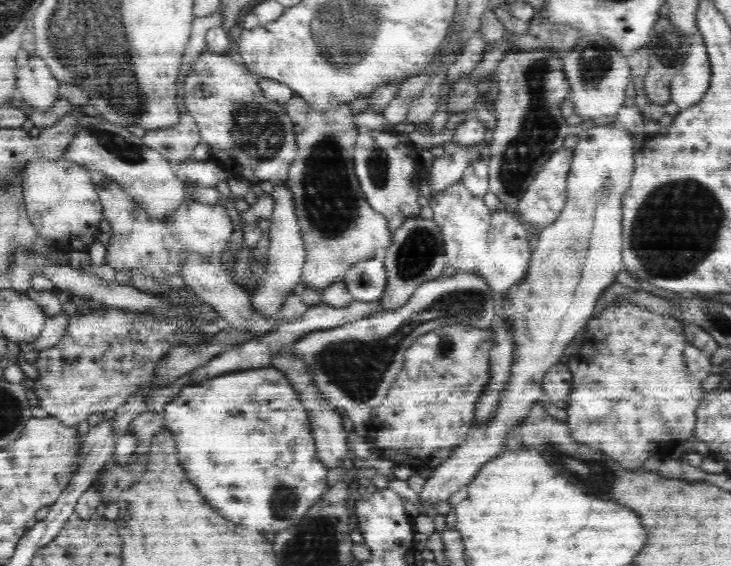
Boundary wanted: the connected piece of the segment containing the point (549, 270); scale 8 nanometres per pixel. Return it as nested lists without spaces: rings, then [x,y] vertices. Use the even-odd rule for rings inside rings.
[[[619,123],[614,126],[589,127],[582,130],[578,136],[579,141],[573,149],[572,164],[567,178],[566,204],[554,222],[536,230],[536,248],[532,248],[532,260],[524,280],[516,286],[510,286],[510,290],[499,299],[499,318],[506,321],[510,336],[514,337],[515,346],[514,360],[510,368],[512,374],[506,384],[506,390],[500,394],[500,406],[492,414],[490,422],[486,422],[486,428],[469,432],[464,444],[453,450],[452,456],[442,464],[434,464],[433,473],[418,493],[420,502],[428,507],[434,508],[438,502],[448,501],[454,492],[458,492],[462,486],[474,480],[482,466],[488,464],[488,460],[494,461],[500,456],[500,450],[504,452],[506,432],[514,426],[521,425],[534,404],[546,400],[543,386],[540,386],[545,374],[560,363],[560,356],[564,354],[570,340],[578,332],[582,332],[588,320],[592,318],[600,294],[615,283],[616,274],[624,269],[621,208],[622,198],[630,188],[634,174],[636,143],[632,140],[632,135]]]

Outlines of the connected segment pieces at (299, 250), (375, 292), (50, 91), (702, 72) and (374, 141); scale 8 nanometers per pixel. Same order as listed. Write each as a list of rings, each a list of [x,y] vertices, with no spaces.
[[[287,183],[275,185],[271,197],[274,199],[274,206],[268,230],[270,244],[268,244],[266,254],[266,272],[257,280],[257,287],[254,289],[254,294],[250,295],[250,298],[253,309],[257,310],[258,314],[266,314],[269,315],[269,318],[275,318],[278,316],[280,306],[282,306],[284,298],[288,296],[288,292],[294,290],[296,284],[300,282],[306,253],[296,209],[294,208],[294,197],[292,197]]]
[[[374,257],[353,264],[343,276],[343,282],[355,301],[372,302],[384,296],[388,278],[385,263]]]
[[[30,55],[24,66],[16,70],[16,86],[20,98],[33,110],[47,111],[58,102],[58,82],[43,58]]]
[[[697,29],[689,40],[689,51],[677,75],[671,80],[670,97],[678,108],[695,106],[706,95],[711,81],[711,64],[701,33]]]
[[[374,129],[360,134],[355,144],[353,163],[365,199],[374,210],[388,218],[390,230],[396,230],[410,216],[419,216],[421,206],[416,198],[419,189],[416,156],[412,156],[408,148],[398,146],[396,136]]]

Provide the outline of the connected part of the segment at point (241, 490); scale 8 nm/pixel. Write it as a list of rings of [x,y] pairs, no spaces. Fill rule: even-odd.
[[[273,366],[225,372],[187,384],[161,413],[164,426],[170,426],[170,432],[174,434],[180,462],[186,466],[186,476],[202,490],[206,502],[210,502],[218,514],[230,518],[230,522],[238,522],[244,528],[256,522],[258,530],[286,530],[304,518],[328,492],[329,468],[314,452],[310,415],[286,375]]]

